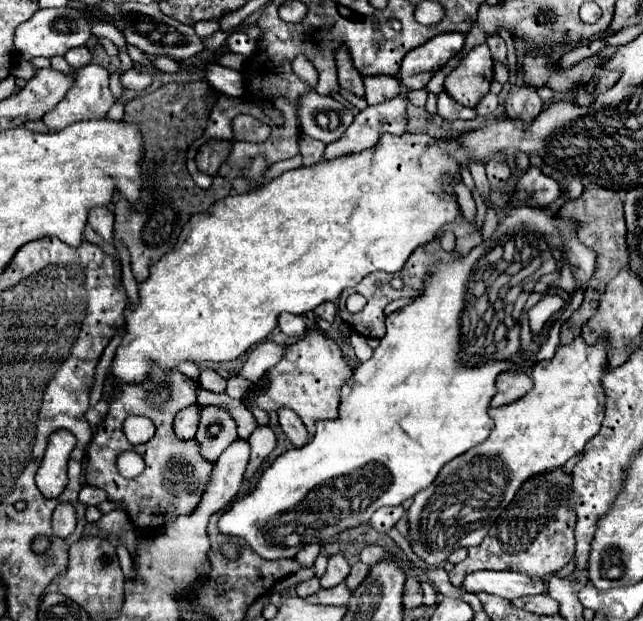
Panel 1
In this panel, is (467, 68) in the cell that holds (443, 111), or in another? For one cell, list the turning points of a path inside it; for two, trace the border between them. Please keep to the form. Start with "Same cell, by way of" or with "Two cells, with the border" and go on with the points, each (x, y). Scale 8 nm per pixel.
Two cells, with the border (445, 90), (460, 105), (475, 108)

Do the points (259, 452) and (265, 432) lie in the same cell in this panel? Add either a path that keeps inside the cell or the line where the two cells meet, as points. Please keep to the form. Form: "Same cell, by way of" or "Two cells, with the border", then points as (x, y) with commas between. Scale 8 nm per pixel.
Same cell, by way of (259, 442)

